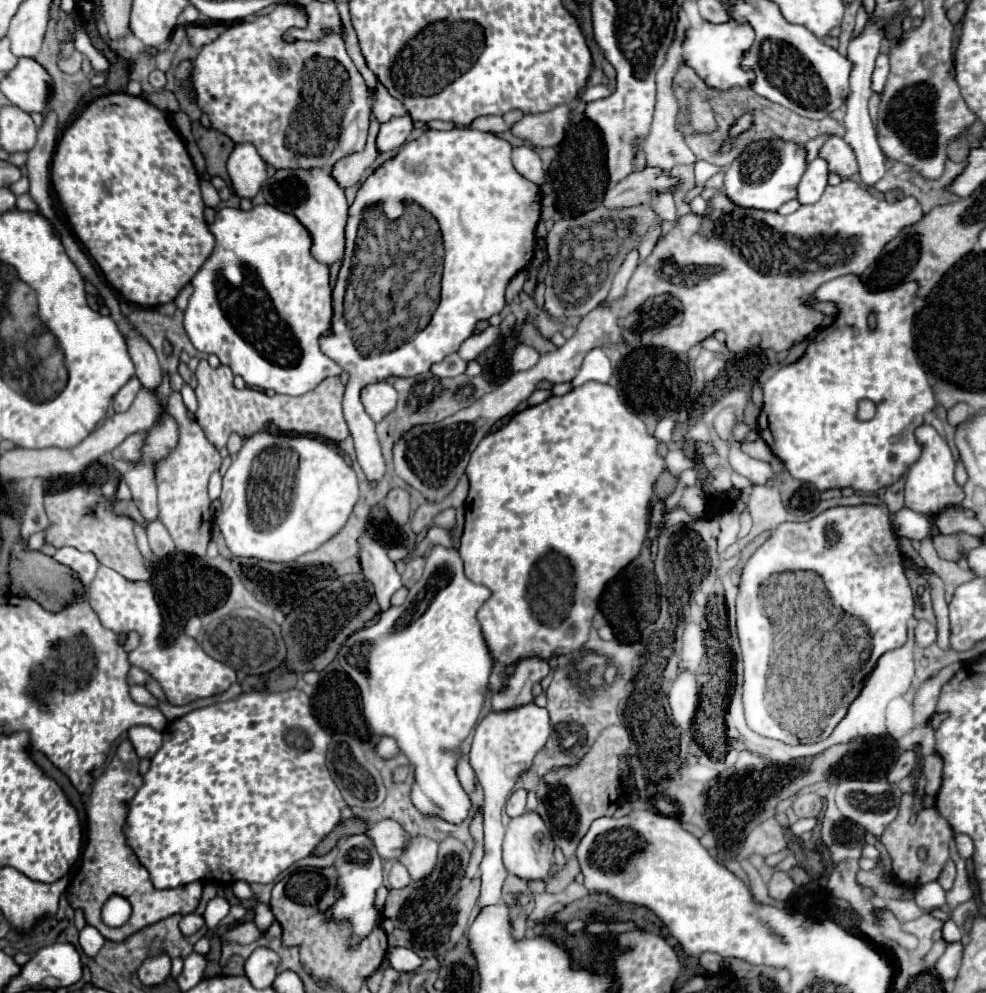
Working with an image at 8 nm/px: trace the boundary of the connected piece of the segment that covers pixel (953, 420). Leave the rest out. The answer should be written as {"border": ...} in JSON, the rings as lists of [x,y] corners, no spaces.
{"border":[[[956,404],[954,408],[948,410],[948,424],[956,428],[968,420],[968,414],[970,414],[970,408],[966,404]]]}

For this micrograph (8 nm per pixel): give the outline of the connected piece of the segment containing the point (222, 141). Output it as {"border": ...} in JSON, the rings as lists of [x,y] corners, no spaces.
{"border":[[[192,122],[192,134],[206,158],[208,174],[222,176],[228,182],[226,160],[228,160],[230,152],[234,150],[234,142],[226,134],[218,132],[214,128],[204,128],[200,122]]]}

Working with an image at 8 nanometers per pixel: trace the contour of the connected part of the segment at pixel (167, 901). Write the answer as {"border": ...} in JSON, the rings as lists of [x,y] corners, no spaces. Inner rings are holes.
{"border":[[[122,740],[112,762],[104,770],[100,778],[96,778],[92,786],[92,794],[84,798],[86,802],[86,814],[88,814],[88,842],[82,854],[82,866],[80,874],[72,882],[72,888],[68,888],[68,902],[72,908],[80,908],[86,916],[86,922],[100,930],[100,934],[106,940],[122,942],[136,930],[154,924],[162,918],[168,918],[172,914],[192,914],[200,902],[202,896],[202,884],[190,882],[188,886],[158,890],[154,888],[148,870],[138,862],[130,846],[126,844],[126,836],[122,826],[126,824],[128,804],[134,798],[136,790],[142,786],[142,774],[138,772],[138,754],[134,752],[130,740]],[[110,896],[122,896],[132,906],[130,920],[120,928],[110,928],[102,922],[102,906]]]}

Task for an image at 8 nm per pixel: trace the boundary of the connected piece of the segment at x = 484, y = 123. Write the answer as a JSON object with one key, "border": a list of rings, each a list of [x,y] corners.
{"border":[[[480,116],[470,124],[470,128],[482,130],[482,132],[492,132],[492,134],[502,134],[504,130],[508,130],[502,116]]]}

